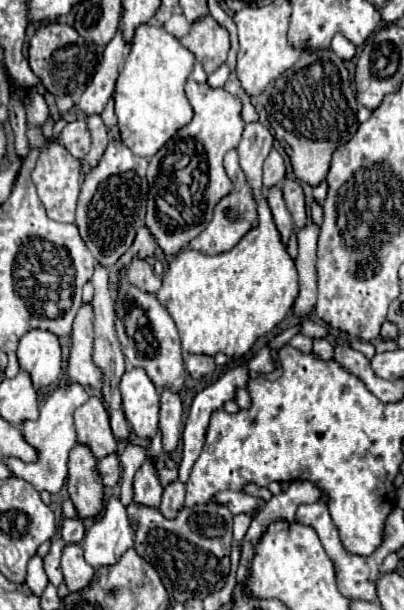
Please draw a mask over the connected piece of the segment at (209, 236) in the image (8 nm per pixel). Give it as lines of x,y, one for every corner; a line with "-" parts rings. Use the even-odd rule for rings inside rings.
229,151
229,153
225,155
225,171
227,171
229,179
233,181
235,189
233,189
227,197
223,197
223,199
217,203
215,213
213,213
213,221
211,221
209,227
207,227
197,239
193,239
193,243
189,245
191,249
195,249
195,251
199,251
199,253
205,253
205,255
219,255
219,253
225,253
225,251
233,249
233,247
239,243
239,239
241,239
247,231
251,231
253,227
259,225
259,219
257,219
257,201
255,201
255,197
253,197
253,193
251,193
251,185
247,183
247,177
243,175
243,171
241,171
241,167
239,167
237,151

